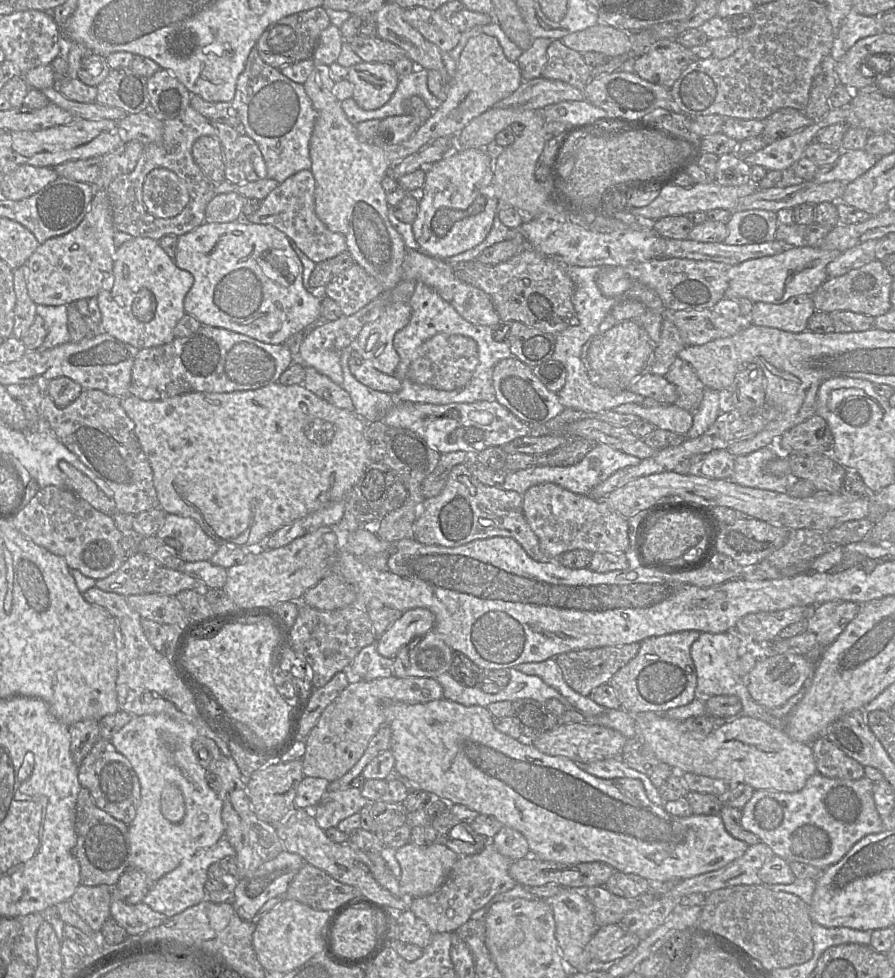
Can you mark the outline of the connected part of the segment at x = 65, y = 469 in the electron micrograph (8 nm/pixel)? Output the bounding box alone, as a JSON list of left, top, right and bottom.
[58,460,116,515]

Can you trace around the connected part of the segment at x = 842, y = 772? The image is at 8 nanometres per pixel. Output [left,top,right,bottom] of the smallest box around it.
[812,737,865,780]

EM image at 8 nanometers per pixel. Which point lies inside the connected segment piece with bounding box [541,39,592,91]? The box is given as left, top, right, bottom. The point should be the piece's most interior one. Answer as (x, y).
(564, 64)

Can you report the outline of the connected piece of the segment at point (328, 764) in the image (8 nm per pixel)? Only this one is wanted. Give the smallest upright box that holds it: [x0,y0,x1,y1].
[303,676,443,781]

